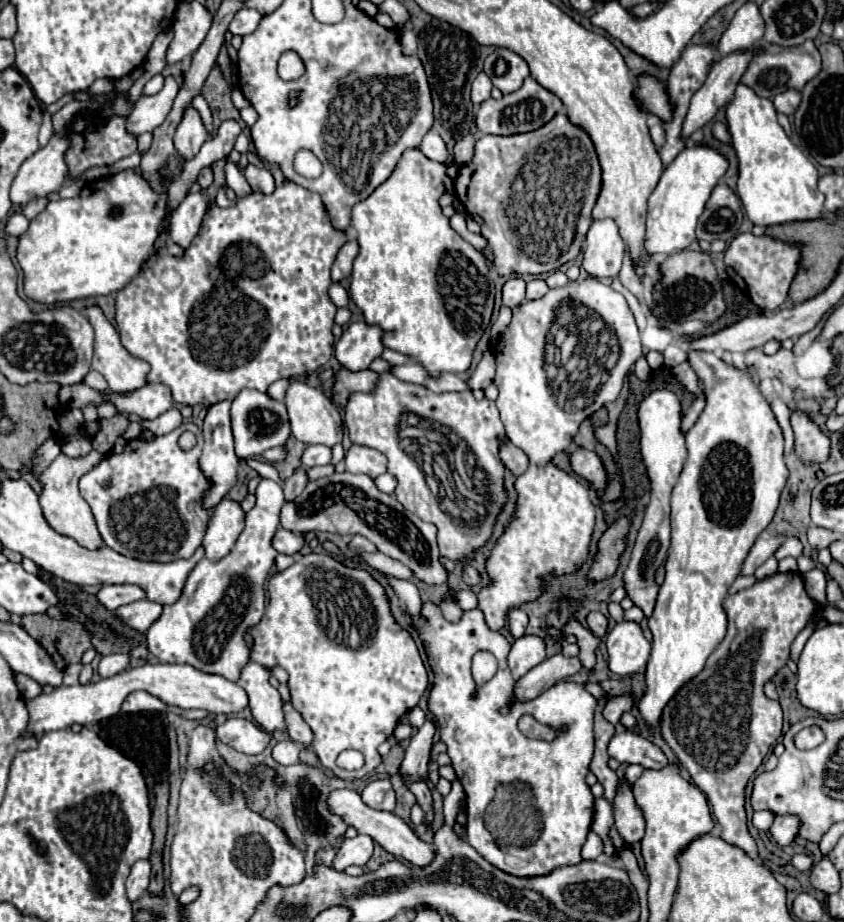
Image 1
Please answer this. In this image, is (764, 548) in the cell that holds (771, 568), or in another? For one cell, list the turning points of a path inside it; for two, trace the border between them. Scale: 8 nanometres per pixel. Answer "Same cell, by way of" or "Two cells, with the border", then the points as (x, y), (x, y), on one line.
Two cells, with the border (754, 575), (755, 571), (763, 563), (765, 563), (765, 561), (767, 561), (769, 557), (774, 556)

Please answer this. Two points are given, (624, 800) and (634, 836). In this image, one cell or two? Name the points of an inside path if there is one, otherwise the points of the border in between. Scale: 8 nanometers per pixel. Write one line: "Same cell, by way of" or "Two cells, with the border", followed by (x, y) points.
Same cell, by way of (630, 837)

